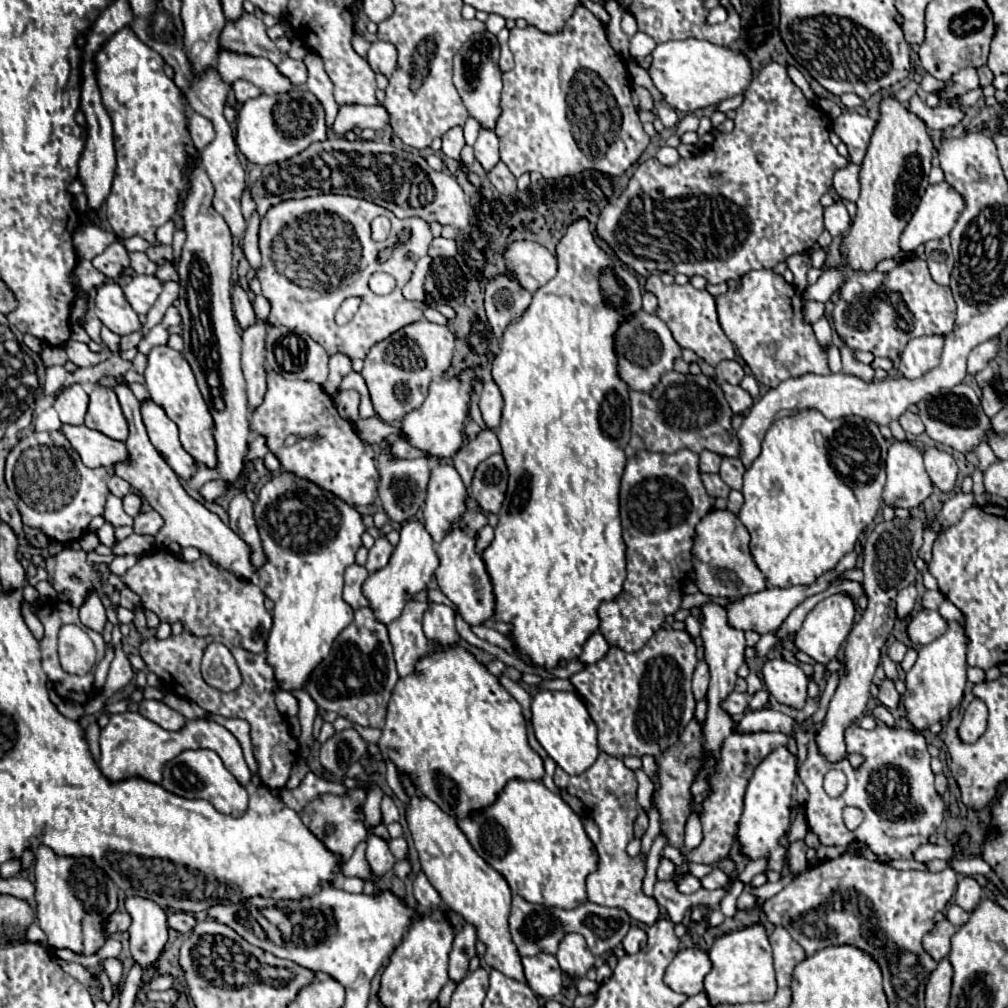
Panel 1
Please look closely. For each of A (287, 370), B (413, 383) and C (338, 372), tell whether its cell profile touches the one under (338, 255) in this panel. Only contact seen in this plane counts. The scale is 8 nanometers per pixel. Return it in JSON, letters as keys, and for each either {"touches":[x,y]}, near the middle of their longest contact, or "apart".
{"A":{"touches":[305,333]},"B":{"touches":[389,335]},"C":{"touches":[343,353]}}

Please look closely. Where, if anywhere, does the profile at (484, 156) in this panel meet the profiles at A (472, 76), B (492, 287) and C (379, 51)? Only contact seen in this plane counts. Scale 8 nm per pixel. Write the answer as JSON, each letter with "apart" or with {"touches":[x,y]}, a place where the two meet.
{"A":{"touches":[487,128]},"B":"apart","C":"apart"}

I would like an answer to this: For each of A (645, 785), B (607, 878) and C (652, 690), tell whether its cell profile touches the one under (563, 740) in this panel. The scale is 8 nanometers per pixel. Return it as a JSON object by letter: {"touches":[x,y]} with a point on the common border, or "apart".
{"A":"apart","B":{"touches":[582,771]},"C":{"touches":[589,717]}}

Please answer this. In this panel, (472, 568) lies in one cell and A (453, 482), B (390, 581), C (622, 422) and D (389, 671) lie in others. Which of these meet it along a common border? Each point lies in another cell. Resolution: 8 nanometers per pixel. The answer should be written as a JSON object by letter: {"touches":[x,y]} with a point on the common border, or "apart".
{"A":{"touches":[455,519]},"B":{"touches":[439,558]},"C":{"touches":[492,583]},"D":"apart"}

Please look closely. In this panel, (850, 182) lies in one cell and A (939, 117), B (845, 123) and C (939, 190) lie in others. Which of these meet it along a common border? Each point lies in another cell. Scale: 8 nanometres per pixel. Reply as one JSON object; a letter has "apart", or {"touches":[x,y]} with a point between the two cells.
{"A":"apart","B":{"touches":[854,163]},"C":"apart"}

